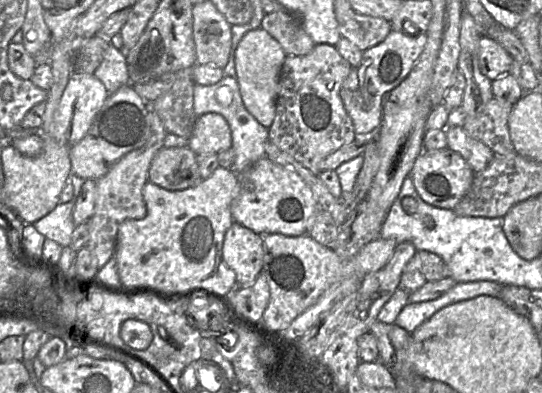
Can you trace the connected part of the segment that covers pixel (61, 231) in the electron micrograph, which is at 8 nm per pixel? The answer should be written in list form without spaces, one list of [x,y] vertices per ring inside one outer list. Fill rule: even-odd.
[[[73,173],[69,179],[73,186],[72,199],[67,203],[58,203],[50,213],[33,223],[34,228],[45,238],[57,242],[62,247],[70,245],[76,226],[72,217],[73,208],[85,180]]]

